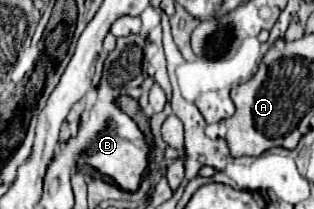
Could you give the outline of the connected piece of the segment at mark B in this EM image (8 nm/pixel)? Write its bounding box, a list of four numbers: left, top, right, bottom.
[45,33,149,191]

